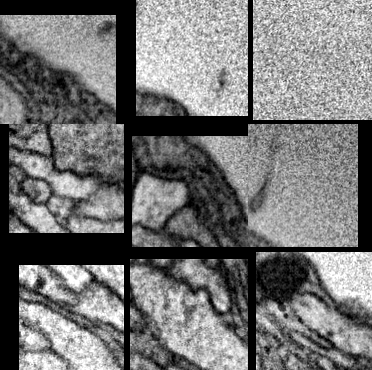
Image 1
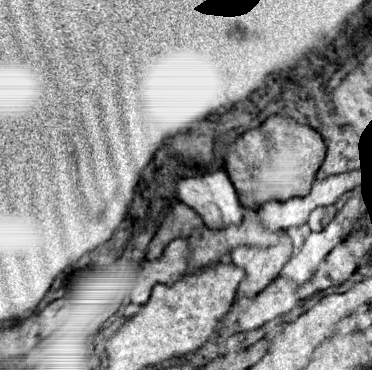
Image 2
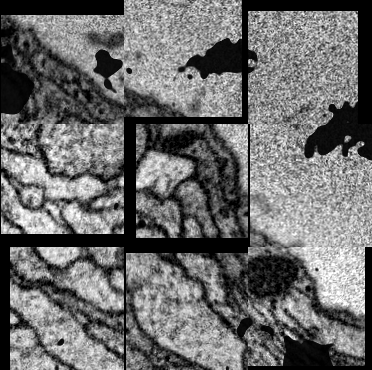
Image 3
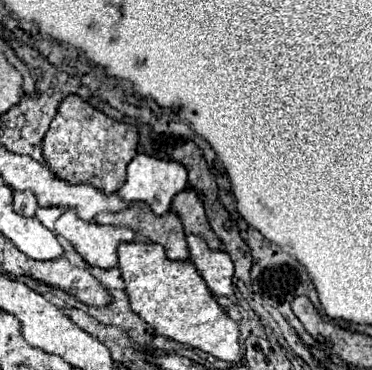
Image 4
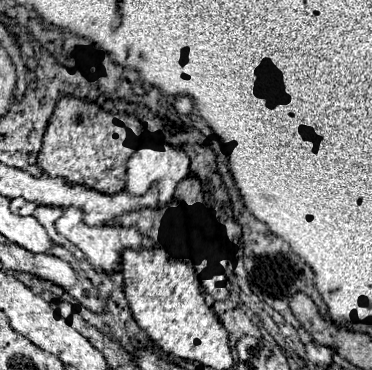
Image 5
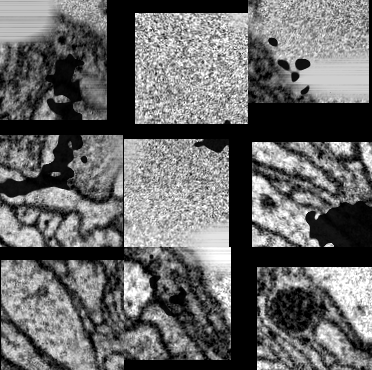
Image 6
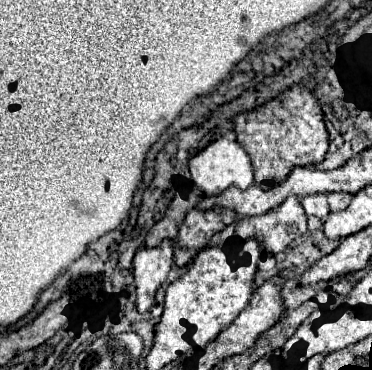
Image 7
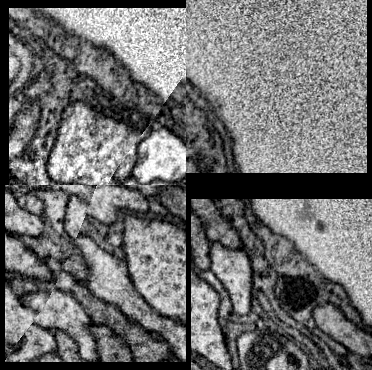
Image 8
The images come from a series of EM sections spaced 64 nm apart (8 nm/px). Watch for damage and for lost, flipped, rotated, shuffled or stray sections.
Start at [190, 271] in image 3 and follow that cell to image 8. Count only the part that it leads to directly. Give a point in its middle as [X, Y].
[233, 268]

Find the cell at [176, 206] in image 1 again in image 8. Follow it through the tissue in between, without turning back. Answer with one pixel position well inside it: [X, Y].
[164, 157]

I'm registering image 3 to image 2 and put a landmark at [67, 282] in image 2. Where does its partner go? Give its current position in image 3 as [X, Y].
[288, 270]

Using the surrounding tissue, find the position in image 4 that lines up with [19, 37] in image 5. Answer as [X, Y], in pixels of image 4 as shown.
[21, 43]

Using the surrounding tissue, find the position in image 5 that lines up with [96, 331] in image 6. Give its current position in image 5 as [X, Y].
[223, 310]

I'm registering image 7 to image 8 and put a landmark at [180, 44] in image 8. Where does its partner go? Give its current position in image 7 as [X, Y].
[193, 24]

